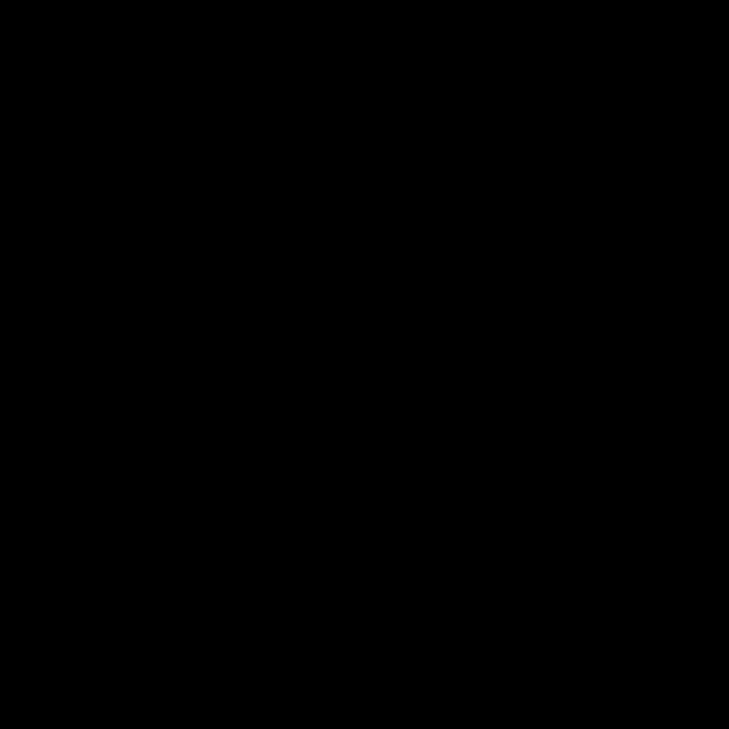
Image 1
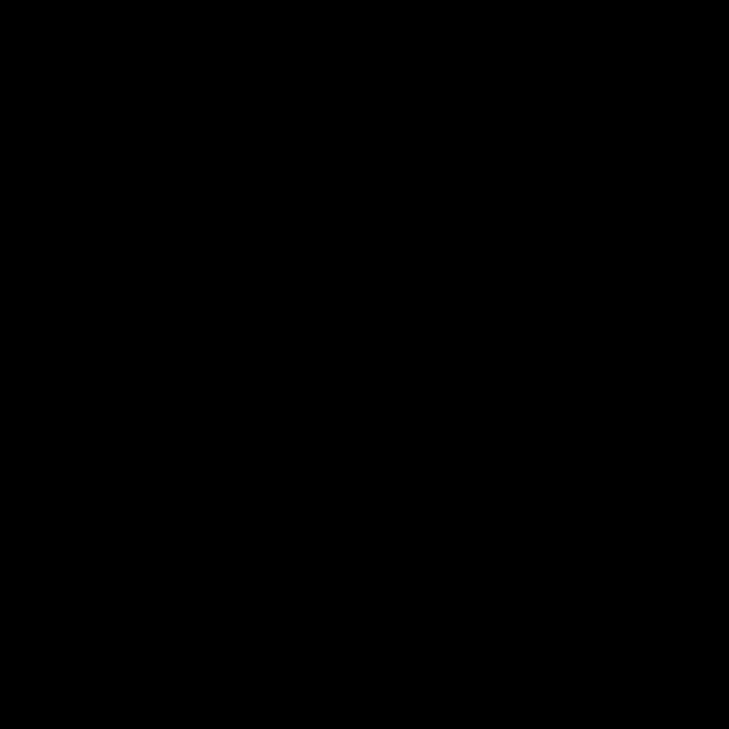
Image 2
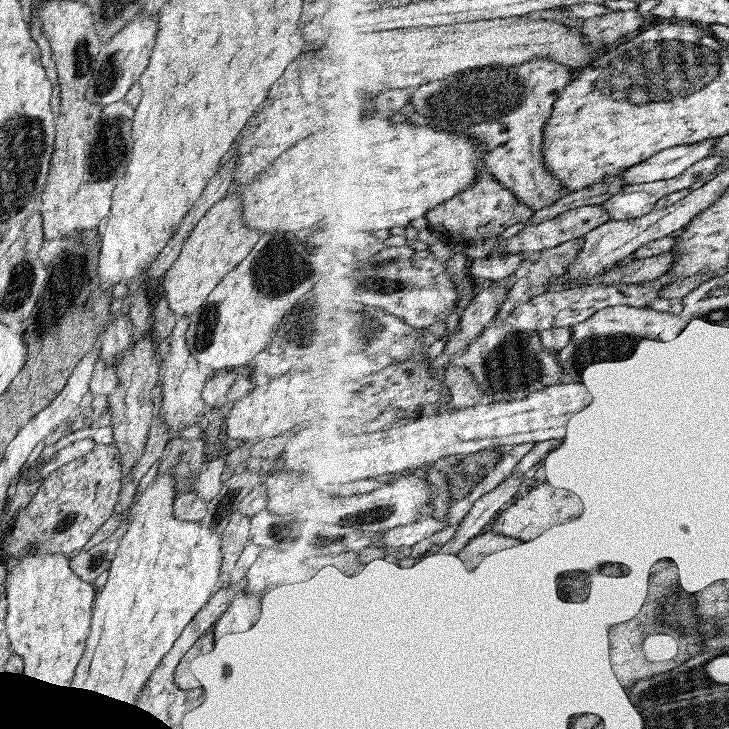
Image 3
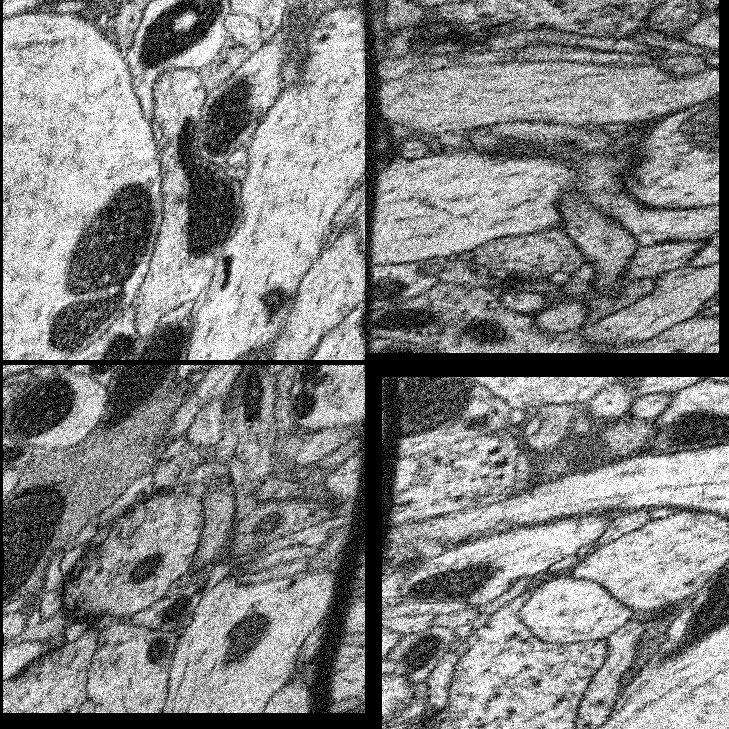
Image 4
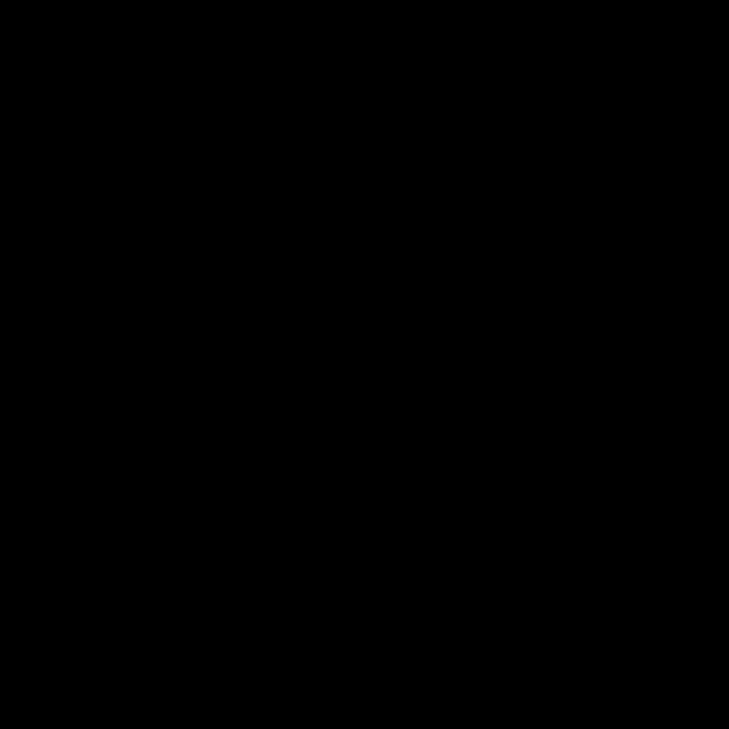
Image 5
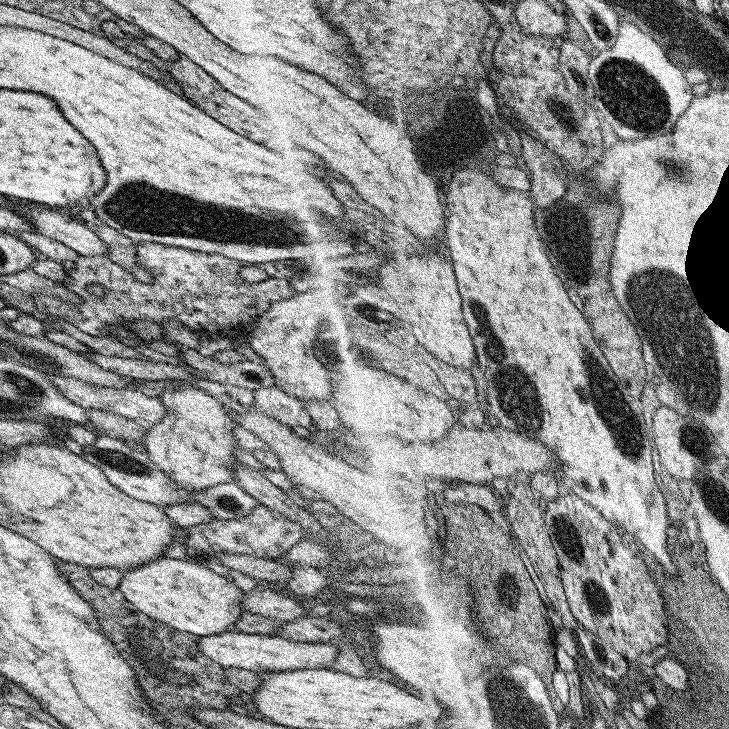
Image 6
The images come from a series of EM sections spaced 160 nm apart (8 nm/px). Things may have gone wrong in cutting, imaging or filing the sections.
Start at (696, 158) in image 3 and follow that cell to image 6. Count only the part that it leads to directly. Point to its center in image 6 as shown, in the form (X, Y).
(182, 179)

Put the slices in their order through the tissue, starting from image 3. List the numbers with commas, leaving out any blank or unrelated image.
3, 4, 6

